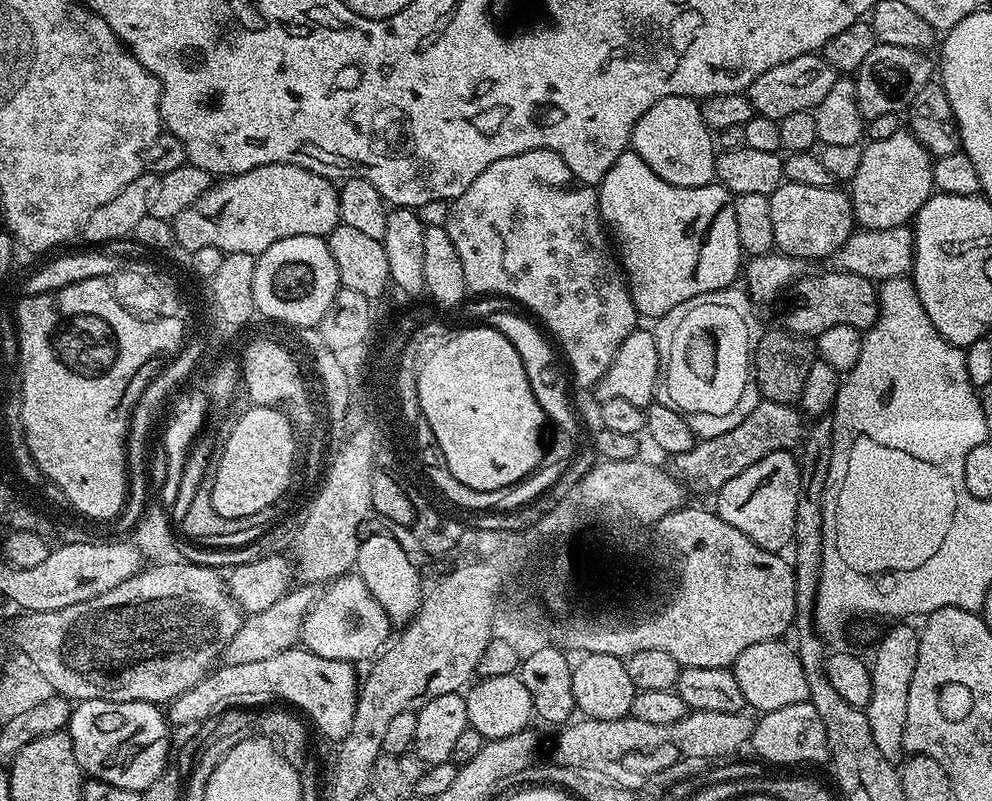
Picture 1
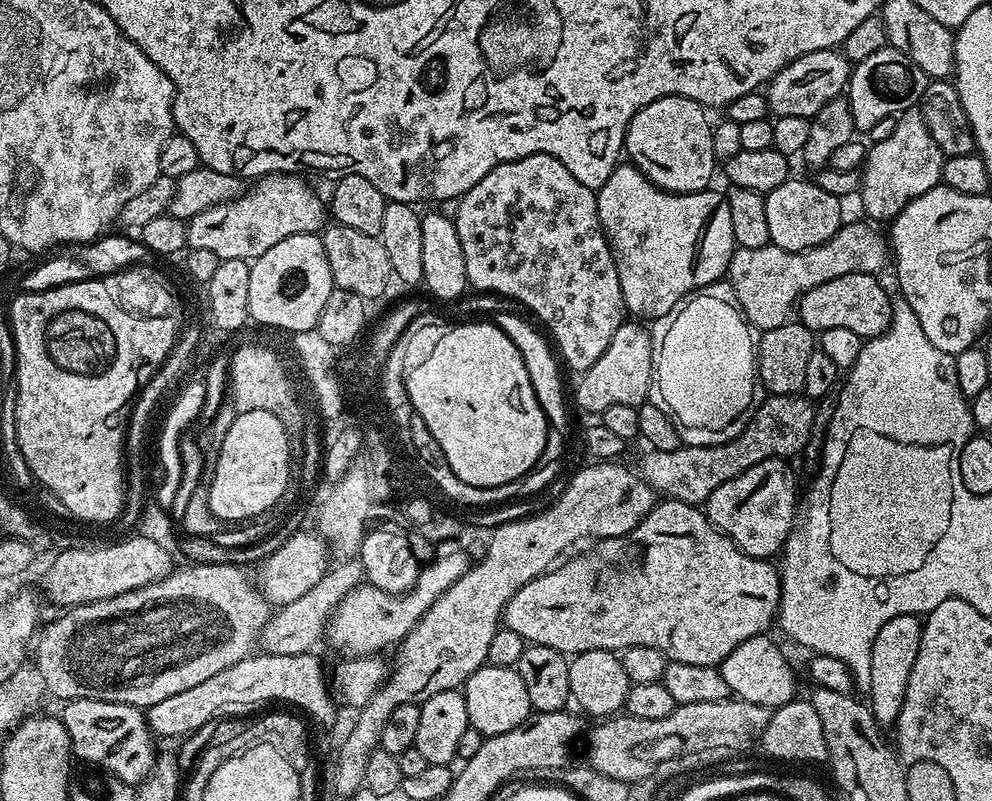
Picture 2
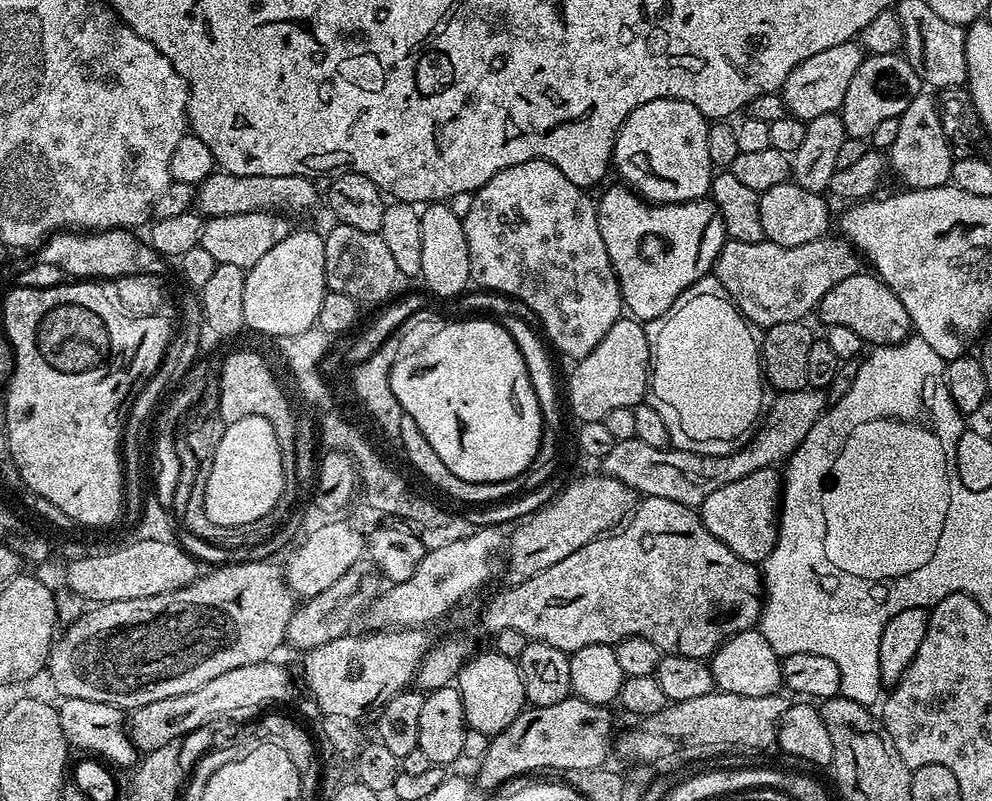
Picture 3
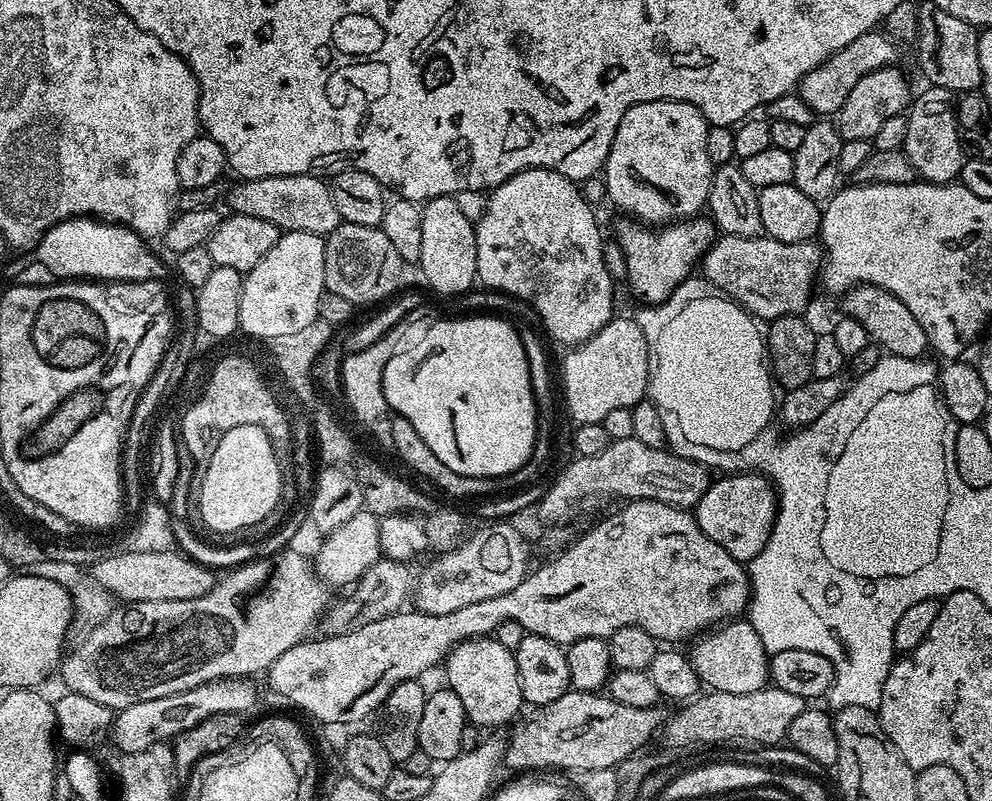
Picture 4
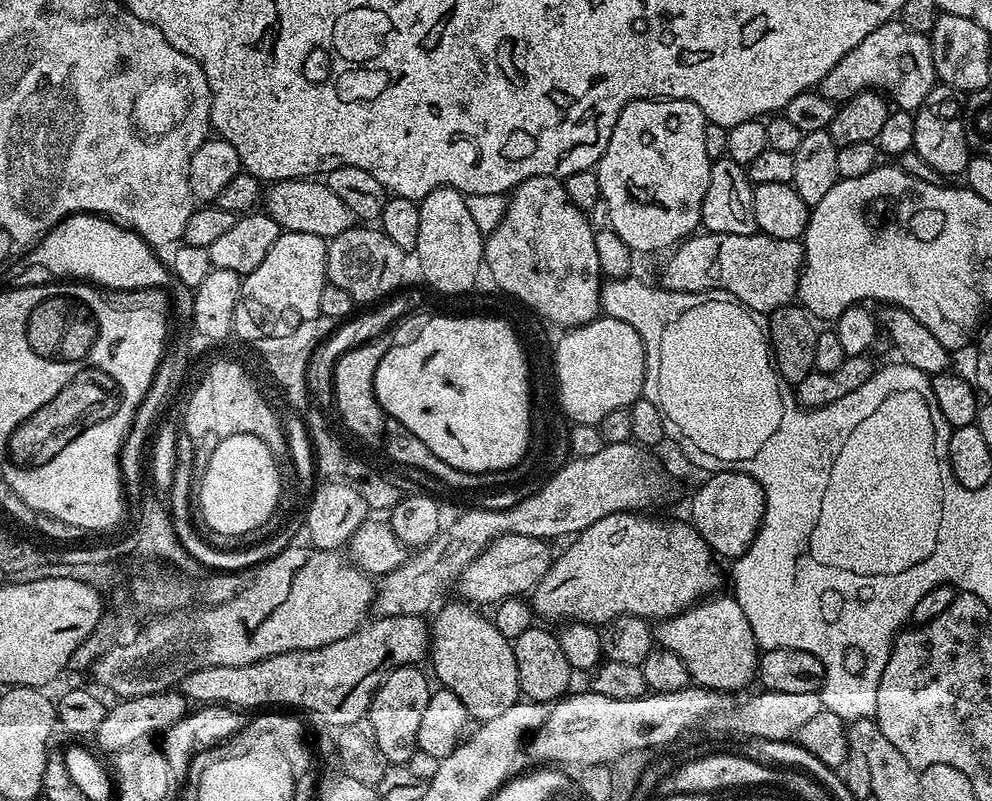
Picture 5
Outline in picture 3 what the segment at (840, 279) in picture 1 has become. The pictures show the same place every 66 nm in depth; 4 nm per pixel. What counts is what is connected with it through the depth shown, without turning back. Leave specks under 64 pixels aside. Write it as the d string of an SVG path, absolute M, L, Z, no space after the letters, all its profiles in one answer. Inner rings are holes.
M871 271L855 272L850 278L842 278L822 298L818 316L825 320L828 326L846 326L864 340L865 345L879 346L882 344L898 344L907 340L913 331L910 314L906 314L906 306L886 286L886 282Z

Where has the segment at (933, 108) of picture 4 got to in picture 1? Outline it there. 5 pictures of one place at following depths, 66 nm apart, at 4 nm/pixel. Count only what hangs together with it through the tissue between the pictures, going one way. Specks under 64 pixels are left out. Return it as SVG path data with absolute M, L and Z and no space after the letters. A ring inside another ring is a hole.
M908 130L890 134L890 138L868 140L862 147L862 159L858 162L858 170L854 170L850 181L853 221L861 229L890 230L905 227L915 217L916 211L934 194L933 159L933 156L918 142L918 138L914 138Z

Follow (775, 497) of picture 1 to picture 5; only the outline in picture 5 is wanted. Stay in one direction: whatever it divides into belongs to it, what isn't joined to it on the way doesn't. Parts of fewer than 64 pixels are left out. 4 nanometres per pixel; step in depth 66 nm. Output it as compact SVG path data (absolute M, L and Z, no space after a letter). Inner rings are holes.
M714 472L707 479L708 481L692 496L691 523L696 525L700 536L712 547L717 557L735 558L752 545L754 538L760 532L760 523L764 517L764 491L760 483L745 472Z

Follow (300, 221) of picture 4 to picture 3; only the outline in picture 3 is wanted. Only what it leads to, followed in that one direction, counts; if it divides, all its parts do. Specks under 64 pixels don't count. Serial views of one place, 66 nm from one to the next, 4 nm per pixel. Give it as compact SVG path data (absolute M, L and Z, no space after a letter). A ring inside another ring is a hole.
M223 170L208 175L196 189L195 211L205 218L275 212L297 218L316 204L316 188L306 176L239 176Z

